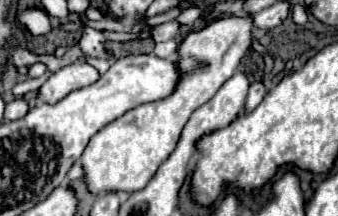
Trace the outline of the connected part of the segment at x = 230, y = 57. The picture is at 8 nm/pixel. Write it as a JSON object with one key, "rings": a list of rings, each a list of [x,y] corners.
{"rings":[[[225,16],[197,32],[187,34],[179,46],[177,66],[181,70],[181,80],[175,92],[165,100],[141,104],[129,110],[99,130],[99,134],[95,134],[87,144],[81,156],[81,166],[87,190],[91,194],[97,196],[101,192],[137,192],[147,186],[161,162],[165,162],[167,156],[175,150],[189,116],[207,100],[211,100],[237,70],[241,58],[251,46],[251,28],[251,16]]]}

